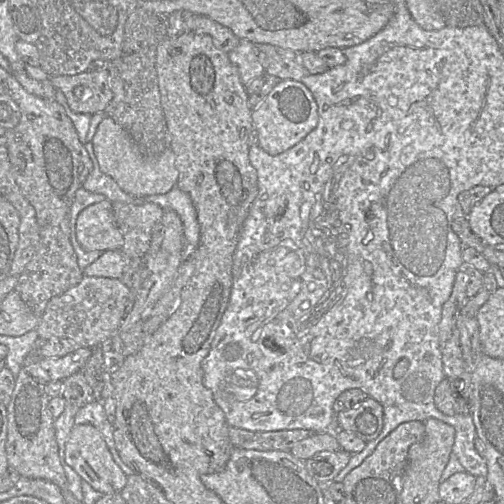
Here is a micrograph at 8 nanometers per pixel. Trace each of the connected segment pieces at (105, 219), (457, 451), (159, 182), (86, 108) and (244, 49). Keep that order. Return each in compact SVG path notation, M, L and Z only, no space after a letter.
M109 200L94 203L78 215L76 240L85 251L120 250L123 236L118 229Z
M470 413L442 416L442 420L453 423L455 439L451 454L457 456L459 462L465 468L465 472L478 477L487 475L487 462L479 455L474 446L477 437L473 417Z
M107 116L98 125L92 145L101 172L111 177L126 194L135 198L165 194L177 183L178 171L170 147L156 157L147 157L138 149L127 131Z
M106 69L72 76L50 76L46 80L63 93L75 113L91 116L102 113L113 97Z
M240 40L239 44L228 53L229 61L237 68L244 86L253 79L263 78L265 75L257 54L257 46L248 40Z

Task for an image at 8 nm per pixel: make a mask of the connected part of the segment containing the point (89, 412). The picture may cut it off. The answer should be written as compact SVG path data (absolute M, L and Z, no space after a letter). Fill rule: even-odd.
M91 399L85 406L80 408L75 415L74 423L75 425L91 424L95 426L101 432L114 461L122 471L127 476L135 473L133 469L123 462L116 449L113 424L107 418L101 400Z

